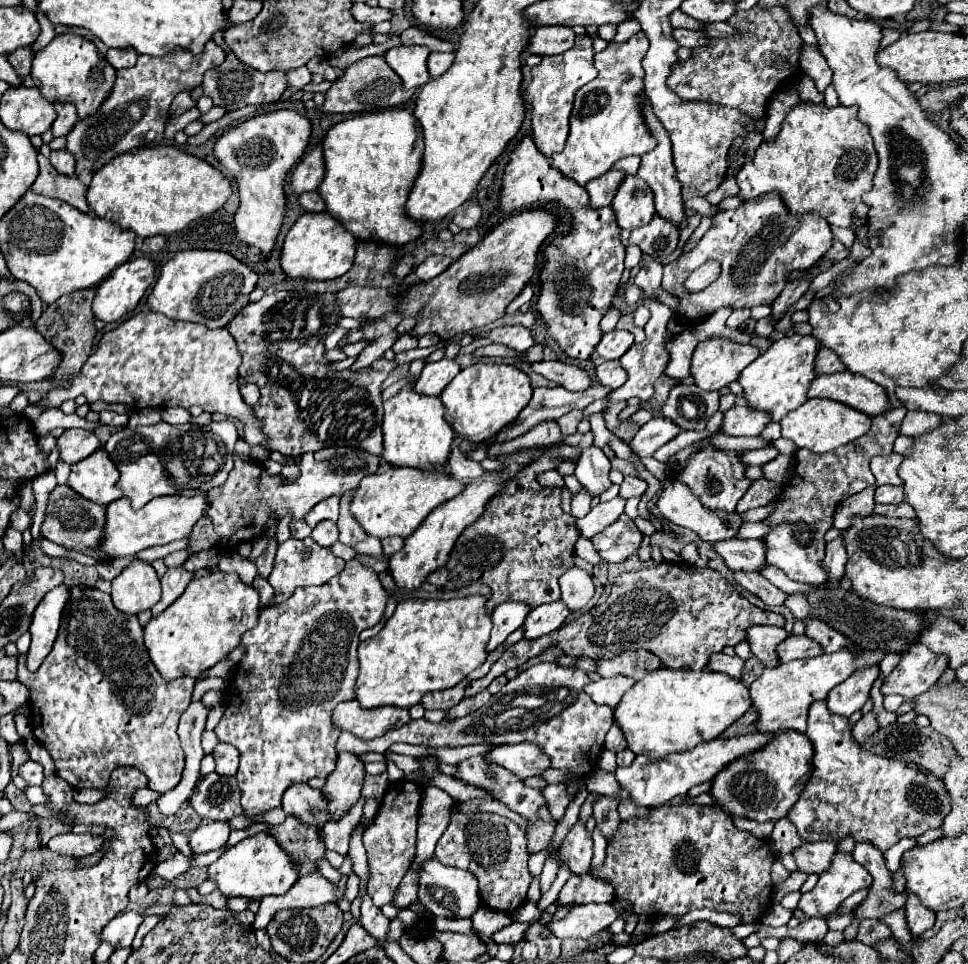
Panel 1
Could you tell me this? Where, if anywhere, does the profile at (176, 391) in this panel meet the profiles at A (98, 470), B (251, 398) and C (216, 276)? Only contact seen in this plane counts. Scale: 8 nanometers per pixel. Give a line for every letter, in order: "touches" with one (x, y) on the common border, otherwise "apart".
A: apart
B: touches (243, 398)
C: touches (187, 321)

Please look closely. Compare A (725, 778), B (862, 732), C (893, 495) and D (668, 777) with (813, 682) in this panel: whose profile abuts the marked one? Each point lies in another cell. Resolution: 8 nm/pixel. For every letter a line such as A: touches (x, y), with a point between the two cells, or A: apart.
A: touches (789, 729)
B: apart
C: apart
D: touches (763, 733)

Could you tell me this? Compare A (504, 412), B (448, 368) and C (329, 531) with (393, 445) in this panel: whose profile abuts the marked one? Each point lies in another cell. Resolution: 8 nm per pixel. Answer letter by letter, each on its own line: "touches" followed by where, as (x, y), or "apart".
A: touches (445, 418)
B: touches (422, 393)
C: apart

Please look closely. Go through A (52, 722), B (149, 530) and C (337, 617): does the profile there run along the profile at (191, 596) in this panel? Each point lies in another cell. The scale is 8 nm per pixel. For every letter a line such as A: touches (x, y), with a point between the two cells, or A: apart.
A: touches (150, 658)
B: apart
C: touches (251, 628)

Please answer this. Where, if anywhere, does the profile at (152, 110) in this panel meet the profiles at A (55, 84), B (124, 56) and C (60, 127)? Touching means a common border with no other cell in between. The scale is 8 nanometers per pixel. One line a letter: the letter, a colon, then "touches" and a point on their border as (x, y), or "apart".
A: touches (104, 101)
B: touches (130, 66)
C: touches (72, 127)

